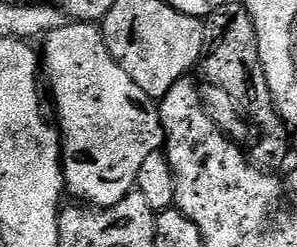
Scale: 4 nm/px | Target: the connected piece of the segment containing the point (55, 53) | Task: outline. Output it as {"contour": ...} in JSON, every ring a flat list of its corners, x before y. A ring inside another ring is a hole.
{"contour":[[69,23,66,27,58,28,56,31,49,33,43,40,44,53,42,49,42,69,48,75,48,85,52,88,52,101,56,104,56,117,60,120,58,124,58,132,60,134,60,143,62,146,62,168,64,171,64,183,67,192,73,193,75,200,80,203,87,203,89,206,105,207,118,204,124,196,136,189,136,180,138,179,138,171,142,167,142,162,152,153,159,152,164,145,164,128,161,127,160,110,157,102,150,96,146,95,146,91,142,91,142,87,138,87,138,83,134,83,134,79,130,79,130,75,126,75,126,71,122,71,122,67,118,67,118,63,110,55,110,51,104,42,104,35,101,26,96,23]]}

